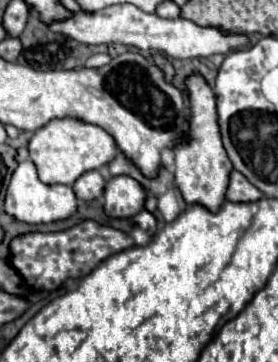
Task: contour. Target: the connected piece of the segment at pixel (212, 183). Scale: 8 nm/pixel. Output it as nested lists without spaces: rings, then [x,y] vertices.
[[[192,75],[186,81],[188,95],[190,95],[190,109],[192,109],[192,123],[190,123],[190,143],[178,145],[174,149],[174,181],[188,205],[202,205],[208,211],[218,211],[226,201],[226,187],[232,171],[232,163],[222,147],[218,117],[216,117],[216,99],[214,91],[208,87],[204,77]]]

